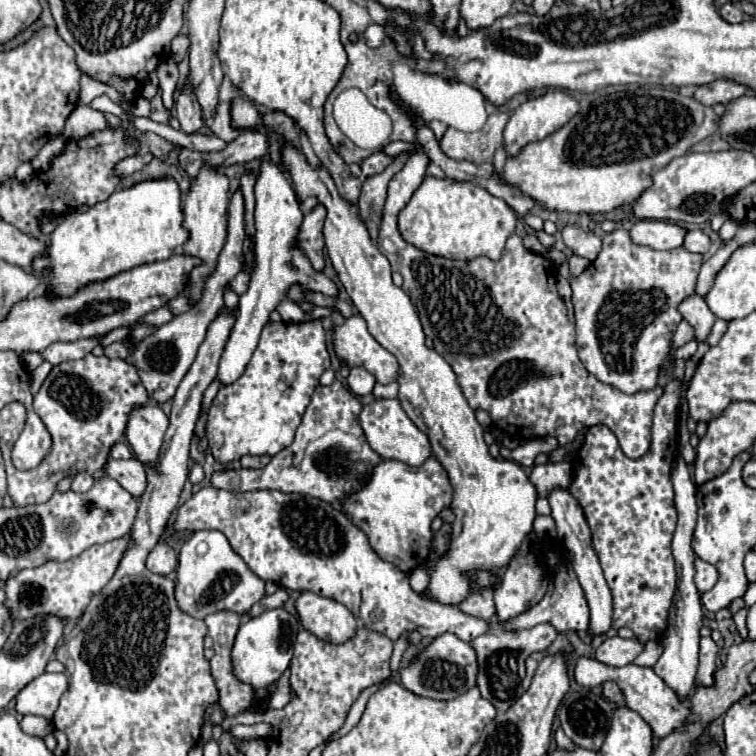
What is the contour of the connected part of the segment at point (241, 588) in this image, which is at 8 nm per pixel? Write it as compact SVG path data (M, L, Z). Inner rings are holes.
M198 530L188 536L182 544L178 556L178 572L176 572L176 602L184 614L192 618L204 620L208 614L218 610L230 610L236 614L248 614L250 606L264 596L264 580L258 578L246 562L232 550L228 538L220 530ZM220 586L220 594L210 596L208 604L202 598L208 596L208 590Z

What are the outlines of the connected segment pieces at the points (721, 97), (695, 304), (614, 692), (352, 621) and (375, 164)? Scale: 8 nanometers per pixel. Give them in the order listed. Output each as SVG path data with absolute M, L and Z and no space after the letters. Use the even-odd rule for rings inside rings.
M714 80L706 86L700 86L694 94L696 100L700 100L706 106L714 106L714 104L728 104L740 96L744 96L748 90L748 86L742 86L738 82L730 82L730 80Z
M694 294L690 298L686 298L680 304L680 314L684 320L688 320L694 326L694 338L698 342L704 342L712 330L712 324L716 322L716 316L710 312L710 308L706 306L704 298Z
M606 682L606 684L604 684L604 698L608 698L610 702L614 702L616 706L622 706L622 704L624 704L622 690L618 688L616 682Z
M302 592L296 600L296 610L302 626L330 644L348 642L354 636L354 630L358 630L358 620L344 604L314 592Z
M378 150L378 152L374 152L374 154L370 154L360 166L362 166L362 172L364 172L364 176L374 176L374 174L380 174L380 172L384 172L384 168L392 162L394 158L392 156L388 156L386 152L382 152L382 150Z

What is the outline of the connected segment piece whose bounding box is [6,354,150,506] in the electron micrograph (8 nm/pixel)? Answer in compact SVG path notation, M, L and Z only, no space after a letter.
M86 354L80 360L66 360L60 362L58 366L52 368L52 372L48 374L48 378L44 380L40 392L34 396L34 410L36 414L42 418L42 422L46 424L48 432L52 434L52 452L50 456L34 470L28 472L20 472L14 466L6 468L6 476L8 476L8 494L12 498L12 502L16 506L28 506L28 504L40 504L50 500L50 494L54 494L56 484L66 478L66 476L74 476L80 470L86 470L94 480L104 478L104 464L108 460L110 454L110 446L114 446L114 442L122 442L124 434L126 434L126 422L128 422L128 414L130 410L138 408L138 406L146 406L150 404L150 396L148 390L142 386L134 366L126 364L124 360L116 358L110 360L106 356L94 356L94 354Z

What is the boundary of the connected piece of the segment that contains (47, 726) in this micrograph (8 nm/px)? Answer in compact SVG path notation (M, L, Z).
M32 714L30 716L24 716L22 722L20 722L20 726L22 726L22 730L26 734L36 736L36 738L46 738L46 734L50 734L52 728L54 728L50 720L46 720L42 716L32 716Z

